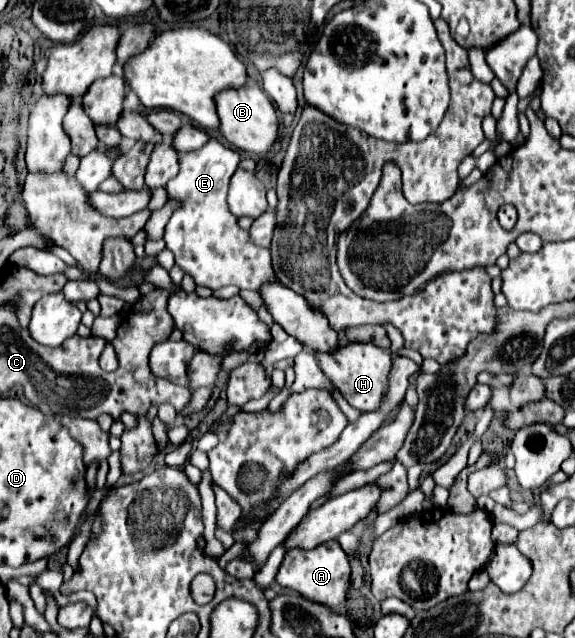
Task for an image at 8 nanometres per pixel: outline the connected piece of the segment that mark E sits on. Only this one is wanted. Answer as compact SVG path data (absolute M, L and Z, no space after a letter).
M210 138L200 150L178 154L180 172L166 186L168 198L178 200L178 208L172 212L166 224L164 242L174 254L176 264L194 278L198 286L218 290L234 284L238 288L260 290L264 284L274 282L276 274L270 260L270 250L250 242L250 232L238 226L238 218L228 210L226 192L228 182L238 168L240 154L216 138Z

